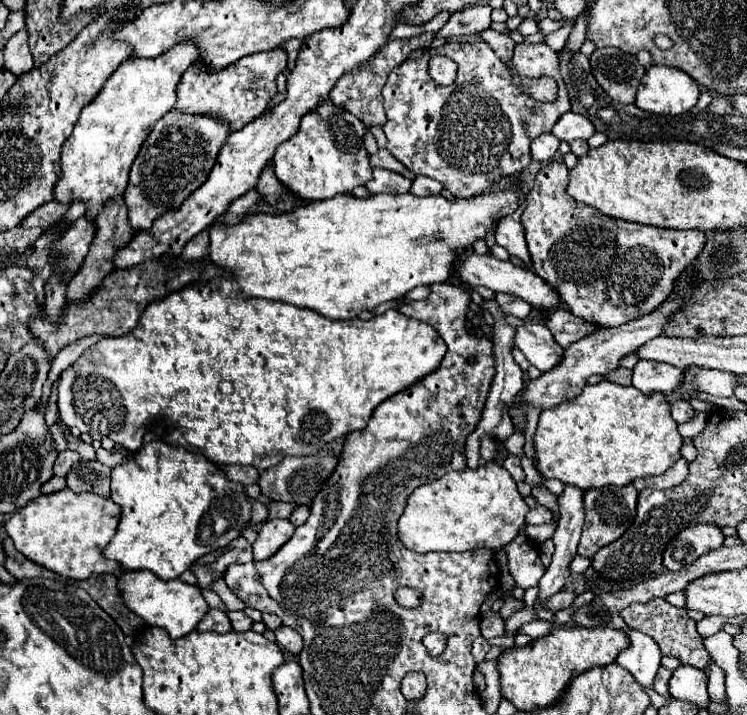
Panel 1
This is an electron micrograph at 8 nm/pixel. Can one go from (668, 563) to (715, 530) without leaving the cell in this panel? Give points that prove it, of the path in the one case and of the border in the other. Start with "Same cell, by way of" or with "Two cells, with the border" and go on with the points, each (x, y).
Same cell, by way of (666, 554), (684, 539)

